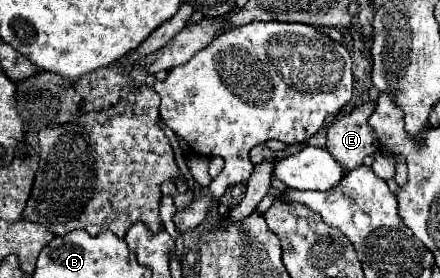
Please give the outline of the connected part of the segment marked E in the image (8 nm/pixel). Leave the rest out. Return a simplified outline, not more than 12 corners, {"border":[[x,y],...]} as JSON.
{"border":[[368,102],[338,118],[326,150],[344,172],[362,166],[378,150],[368,126]]}

